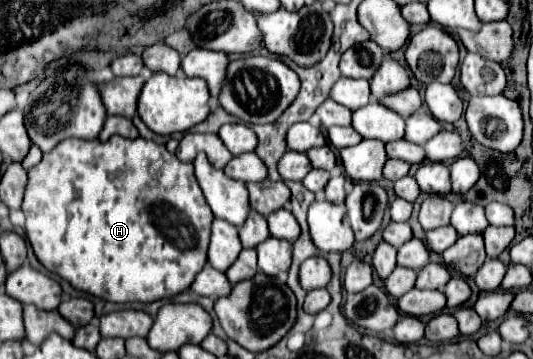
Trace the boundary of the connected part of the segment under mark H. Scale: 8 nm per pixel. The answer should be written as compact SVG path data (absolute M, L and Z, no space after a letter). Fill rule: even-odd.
M111 136L107 142L101 140L81 140L81 138L69 138L69 140L61 140L61 144L57 144L57 148L53 148L51 152L43 154L43 160L27 170L27 186L25 186L25 198L23 198L23 212L25 212L25 232L27 238L33 246L33 252L37 256L37 260L49 270L59 274L61 278L65 278L73 288L89 292L97 298L109 300L109 302L153 302L165 296L175 296L179 292L183 292L183 288L189 288L195 274L201 272L201 268L207 262L207 244L209 244L209 234L211 234L211 222L213 222L213 212L209 212L209 206L205 204L203 192L195 180L193 174L193 164L185 164L181 160L177 160L175 154L167 152L165 146L155 144L153 140L145 140L145 138L123 138L123 136ZM135 170L139 180L145 182L147 186L135 188L131 186L129 180L129 172Z

